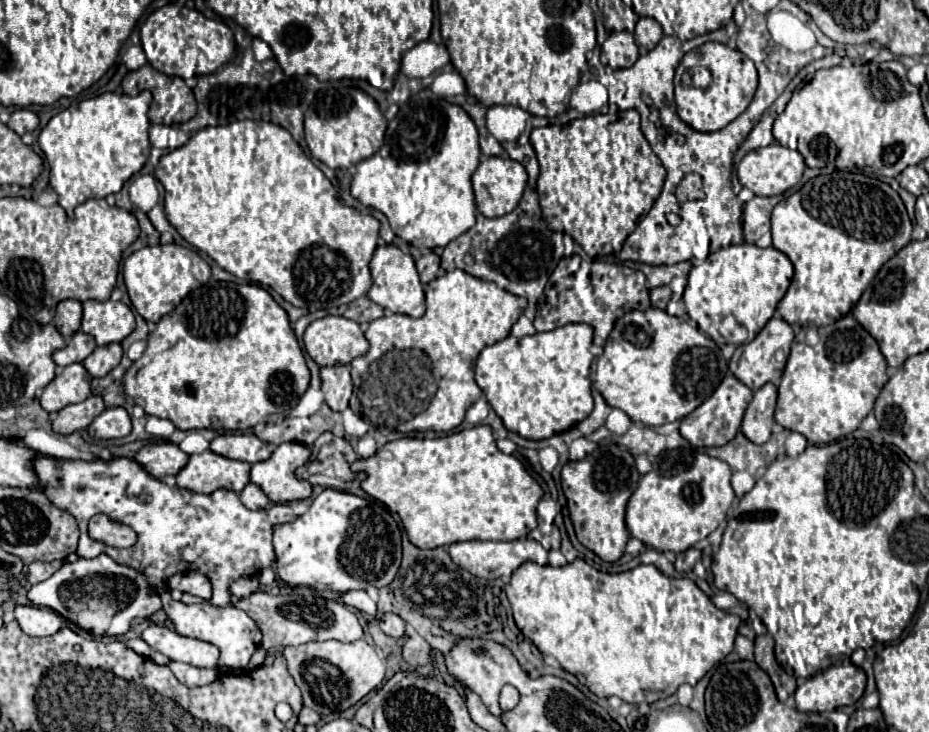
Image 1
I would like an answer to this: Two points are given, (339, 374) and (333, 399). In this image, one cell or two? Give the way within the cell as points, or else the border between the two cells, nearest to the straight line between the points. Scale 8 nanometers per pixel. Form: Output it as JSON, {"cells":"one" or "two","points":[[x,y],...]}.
{"cells":"one","points":[[339,386]]}

